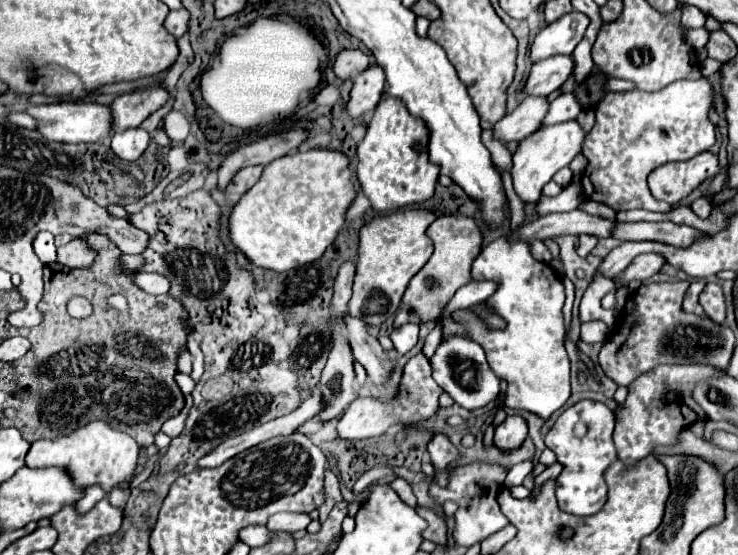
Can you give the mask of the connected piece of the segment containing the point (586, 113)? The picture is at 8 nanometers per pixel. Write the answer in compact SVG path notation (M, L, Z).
M583 110L576 120L582 125L585 133L588 133L595 124L595 112L593 110Z

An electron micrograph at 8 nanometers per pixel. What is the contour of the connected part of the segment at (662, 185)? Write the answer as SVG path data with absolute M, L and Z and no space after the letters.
M713 152L697 154L685 162L667 162L649 174L649 190L653 198L677 204L689 196L705 178L719 172Z

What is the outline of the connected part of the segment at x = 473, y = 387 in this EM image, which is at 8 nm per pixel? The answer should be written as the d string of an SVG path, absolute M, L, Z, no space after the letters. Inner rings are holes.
M451 334L441 338L431 356L431 366L435 382L463 408L483 408L499 396L499 378L491 372L483 348L465 336Z

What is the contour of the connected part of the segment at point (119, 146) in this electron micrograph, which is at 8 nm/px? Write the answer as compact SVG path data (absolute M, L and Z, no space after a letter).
M127 128L123 132L115 132L111 138L111 150L121 158L121 160L137 160L145 148L149 146L151 136L147 130L139 128Z

